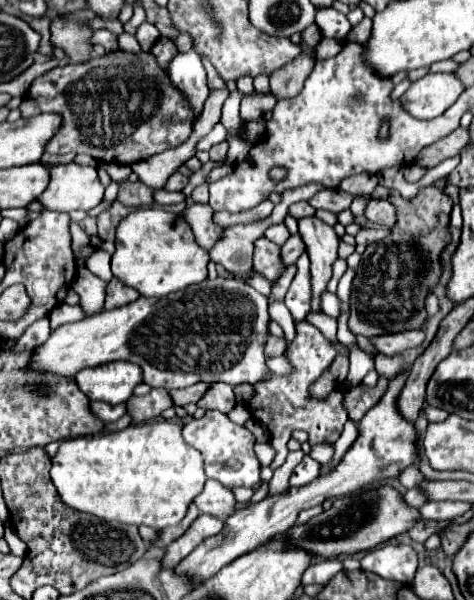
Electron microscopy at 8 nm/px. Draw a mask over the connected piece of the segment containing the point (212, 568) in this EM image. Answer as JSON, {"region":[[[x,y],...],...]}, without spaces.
{"region":[[[403,370],[401,374],[397,374],[395,378],[389,380],[389,388],[385,392],[385,396],[375,404],[375,408],[371,408],[363,420],[359,422],[359,436],[353,442],[353,446],[345,452],[345,456],[341,458],[341,462],[331,468],[329,472],[321,474],[317,480],[305,484],[305,486],[291,486],[289,490],[275,494],[275,496],[267,496],[257,504],[251,504],[247,508],[241,508],[233,514],[233,518],[229,518],[223,526],[223,530],[215,536],[209,536],[207,540],[203,540],[185,560],[181,560],[179,564],[179,574],[187,574],[191,578],[199,578],[199,580],[207,580],[211,576],[215,576],[223,566],[231,564],[233,560],[237,560],[239,556],[255,550],[257,546],[265,544],[267,540],[271,540],[273,536],[279,536],[283,532],[287,532],[287,528],[291,528],[297,520],[297,514],[305,508],[311,506],[319,506],[323,504],[327,498],[337,498],[337,496],[349,496],[369,484],[381,482],[385,478],[399,478],[401,472],[409,466],[417,466],[419,460],[419,434],[415,430],[415,424],[405,420],[397,408],[397,398],[401,394],[401,388],[405,386],[405,380],[409,376],[409,370]]]}

